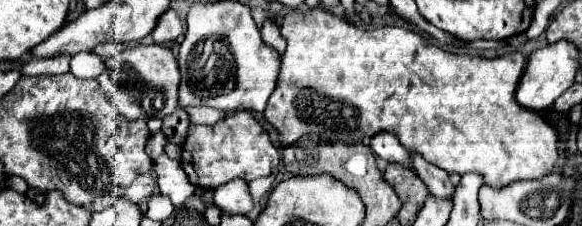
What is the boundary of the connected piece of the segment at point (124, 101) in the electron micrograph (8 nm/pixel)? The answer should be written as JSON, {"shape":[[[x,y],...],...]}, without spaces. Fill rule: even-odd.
{"shape":[[[132,45],[124,49],[122,53],[106,59],[106,69],[96,77],[100,83],[100,89],[104,95],[110,99],[110,103],[124,115],[124,119],[134,121],[134,119],[144,119],[148,107],[148,119],[152,117],[166,117],[178,107],[178,83],[180,83],[180,71],[178,71],[178,61],[172,49],[164,45]],[[116,71],[124,71],[124,79],[118,81]]]}

